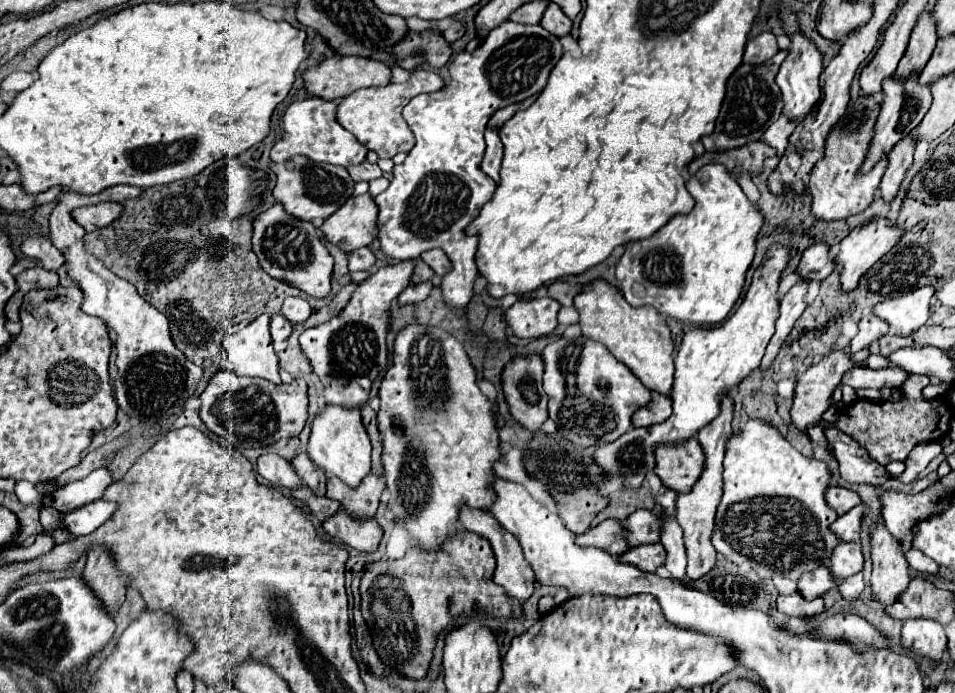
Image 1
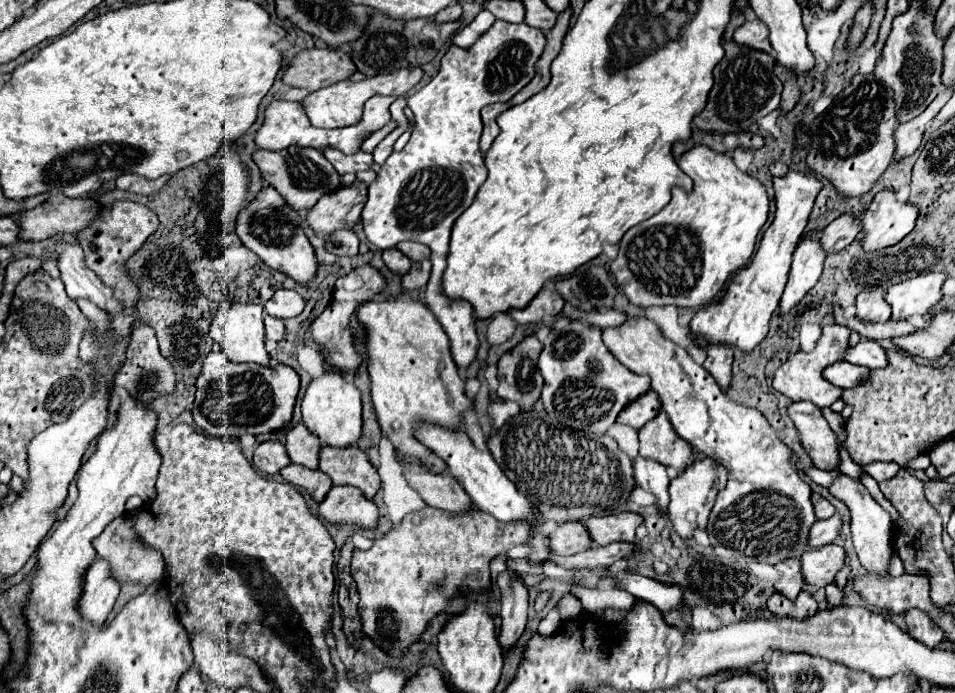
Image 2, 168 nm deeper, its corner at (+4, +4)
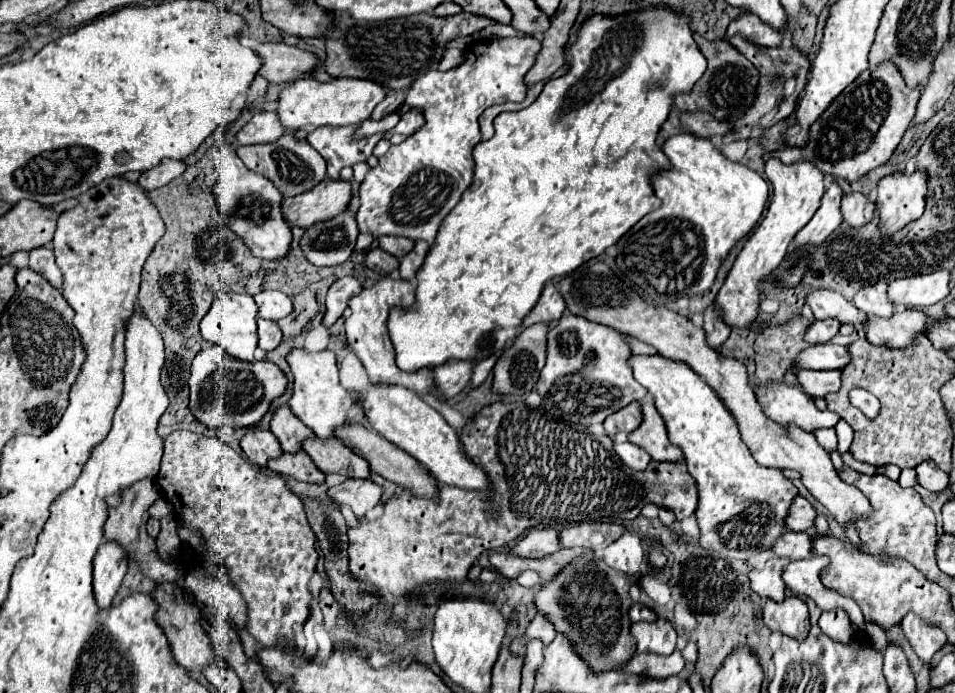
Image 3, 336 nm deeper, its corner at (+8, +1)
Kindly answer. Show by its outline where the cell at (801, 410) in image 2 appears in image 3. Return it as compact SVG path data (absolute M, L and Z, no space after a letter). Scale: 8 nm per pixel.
M773 381L767 385L755 385L753 391L765 415L777 423L795 423L803 431L813 431L819 427L835 427L835 423L839 421L835 413L819 411L797 385Z

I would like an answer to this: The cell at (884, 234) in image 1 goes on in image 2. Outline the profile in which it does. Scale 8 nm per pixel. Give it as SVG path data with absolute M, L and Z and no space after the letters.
M889 190L879 192L861 220L861 248L865 252L875 252L901 242L913 230L915 220L915 206L909 202L899 202Z

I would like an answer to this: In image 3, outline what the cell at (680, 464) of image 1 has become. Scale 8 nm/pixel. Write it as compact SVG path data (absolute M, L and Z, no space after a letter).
M651 395L641 401L641 411L643 423L633 433L629 433L629 441L645 449L655 461L679 461L683 451L669 441L663 417L655 409Z

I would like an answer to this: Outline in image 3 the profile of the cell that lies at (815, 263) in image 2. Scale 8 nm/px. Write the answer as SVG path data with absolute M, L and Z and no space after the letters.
M831 183L821 201L821 207L815 211L811 221L795 235L793 239L795 247L807 247L807 245L817 247L841 225L843 221L841 197L843 197L841 187L837 183Z

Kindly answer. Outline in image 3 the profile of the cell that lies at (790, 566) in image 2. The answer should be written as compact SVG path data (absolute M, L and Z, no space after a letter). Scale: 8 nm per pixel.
M771 557L763 569L749 571L751 591L755 591L763 599L767 597L773 601L783 601L785 599L785 583L781 579L781 571L787 563L789 563L789 559Z

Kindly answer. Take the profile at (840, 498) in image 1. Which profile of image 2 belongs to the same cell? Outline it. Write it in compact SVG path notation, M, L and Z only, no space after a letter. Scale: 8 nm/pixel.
M813 494L811 500L813 500L813 506L815 506L815 516L817 518L829 518L837 512L835 506L829 500L825 500L821 494Z

